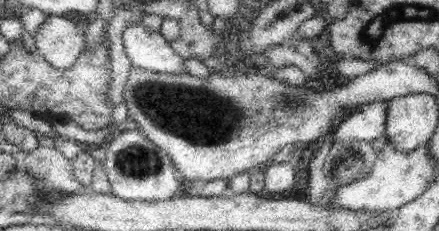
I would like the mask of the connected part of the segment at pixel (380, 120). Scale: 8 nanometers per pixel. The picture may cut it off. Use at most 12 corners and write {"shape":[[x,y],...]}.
{"shape":[[387,106],[354,111],[326,139],[374,142],[385,133]]}

